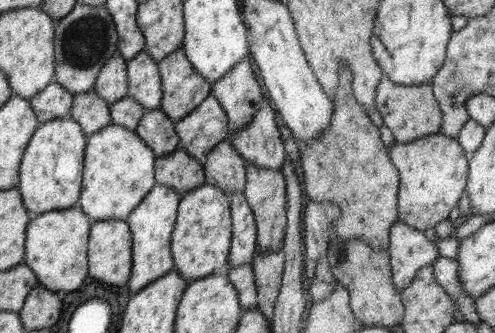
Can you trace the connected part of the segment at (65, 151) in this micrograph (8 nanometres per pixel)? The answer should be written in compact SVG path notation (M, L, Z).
M69 115L37 127L25 149L17 187L23 198L23 206L32 216L78 204L83 183L85 147L85 134Z

